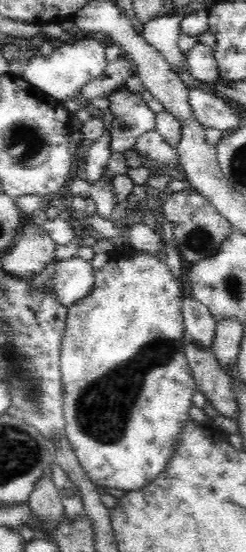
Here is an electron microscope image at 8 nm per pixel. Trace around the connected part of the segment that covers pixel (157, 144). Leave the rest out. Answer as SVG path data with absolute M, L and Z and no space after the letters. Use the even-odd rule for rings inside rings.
M148 131L140 135L134 150L140 154L140 157L151 160L156 166L167 168L172 173L182 175L178 149L170 147L156 131Z

